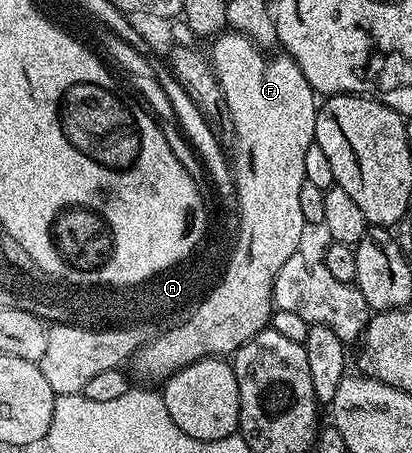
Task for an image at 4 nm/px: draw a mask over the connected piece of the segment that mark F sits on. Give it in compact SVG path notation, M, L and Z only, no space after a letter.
M227 30L225 33L219 34L217 38L213 40L214 43L214 57L212 56L212 66L215 77L218 79L219 87L222 90L222 99L227 103L227 112L230 115L230 120L233 123L232 130L232 138L234 137L234 155L232 151L232 174L234 177L234 191L236 192L236 196L238 195L238 207L236 206L236 215L237 215L237 224L238 224L238 240L235 242L237 246L237 254L234 255L234 262L230 264L230 272L229 275L226 276L226 283L222 283L222 287L218 288L218 291L214 292L214 297L210 299L209 303L206 303L204 307L202 307L201 311L198 311L197 315L194 316L194 319L189 320L188 324L183 324L179 322L175 325L171 331L166 331L163 335L158 335L154 340L143 342L142 346L138 348L136 352L136 362L138 361L138 371L143 375L146 379L159 379L159 381L165 381L170 378L171 375L176 374L180 369L184 369L188 365L195 363L196 361L200 361L201 359L205 359L207 357L230 357L233 356L235 351L238 351L242 346L245 345L248 341L252 341L252 337L256 337L256 333L260 333L261 331L267 330L270 316L274 314L276 308L274 306L274 282L276 281L276 273L280 273L280 269L284 265L284 261L288 261L288 257L292 257L293 255L299 254L300 248L298 247L302 243L302 230L308 227L306 222L306 218L304 217L304 212L300 210L300 185L306 182L306 174L304 173L304 153L308 153L308 145L312 145L314 141L314 130L316 129L316 117L318 116L318 108L319 104L317 102L314 103L314 99L316 100L316 92L314 88L308 85L308 77L304 77L304 73L300 69L300 65L296 65L296 61L290 55L285 53L277 53L278 55L270 55L274 53L267 53L263 48L258 47L256 44L251 41L246 35L241 35L238 31Z

